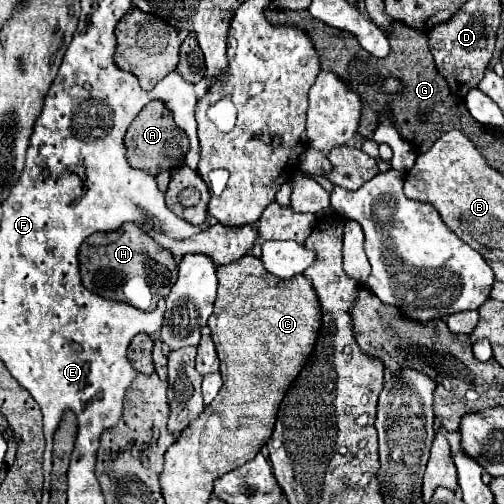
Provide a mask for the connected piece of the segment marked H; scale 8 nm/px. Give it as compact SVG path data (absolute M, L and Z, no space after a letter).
M125 222L121 228L113 232L97 232L91 234L79 250L79 268L81 278L87 290L109 298L123 302L123 284L133 276L143 276L147 284L151 286L153 296L165 298L171 290L171 286L177 280L177 264L169 250L163 250L155 240L145 236L145 232L133 224Z

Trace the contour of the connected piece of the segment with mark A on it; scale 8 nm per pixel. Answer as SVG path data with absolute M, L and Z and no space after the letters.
M151 100L139 112L139 116L133 120L133 124L127 130L125 144L129 150L127 152L129 164L133 168L143 168L151 174L183 166L185 154L189 150L189 138L185 136L185 132L181 132L181 128L177 128L177 124L173 124L173 114L165 108L165 104L161 104L161 100Z

